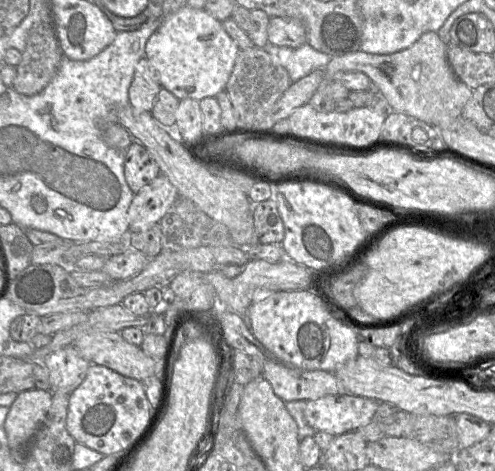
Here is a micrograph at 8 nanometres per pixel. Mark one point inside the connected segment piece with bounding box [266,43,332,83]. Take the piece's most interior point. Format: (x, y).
(299, 62)

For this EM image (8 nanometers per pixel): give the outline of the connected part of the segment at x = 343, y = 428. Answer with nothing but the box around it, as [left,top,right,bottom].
[304,393,378,436]

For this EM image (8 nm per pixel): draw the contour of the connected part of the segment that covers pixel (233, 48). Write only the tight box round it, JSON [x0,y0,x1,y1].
[145,5,240,101]

